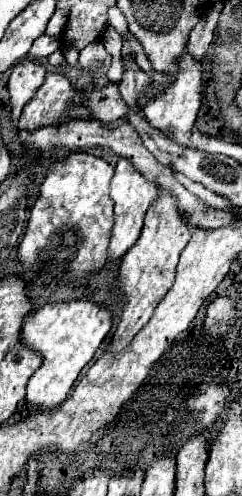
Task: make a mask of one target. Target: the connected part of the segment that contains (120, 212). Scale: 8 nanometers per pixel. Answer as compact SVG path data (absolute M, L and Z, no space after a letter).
M119 158L115 166L115 176L111 180L111 198L115 202L115 226L109 244L109 260L125 256L125 252L135 244L135 240L143 230L145 212L151 206L151 202L157 198L157 192L159 188L153 182L149 182L143 174L139 174L127 158Z

